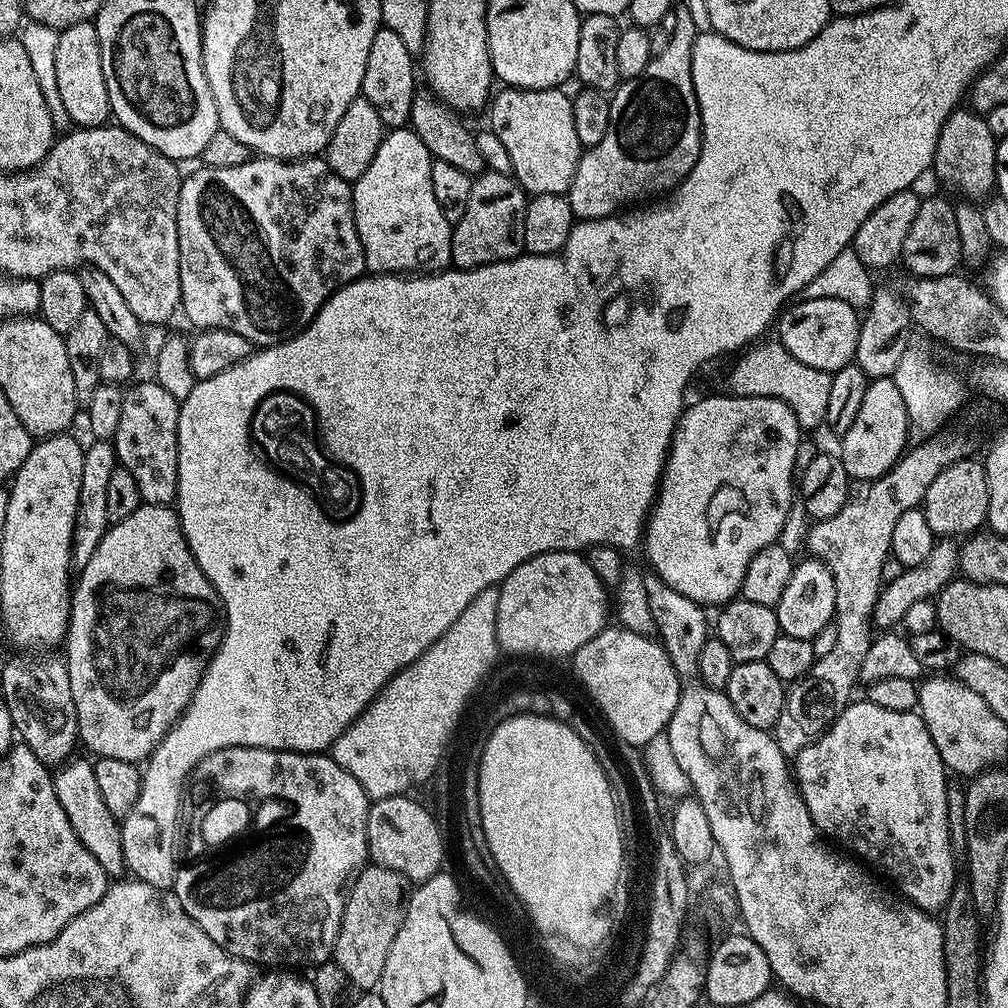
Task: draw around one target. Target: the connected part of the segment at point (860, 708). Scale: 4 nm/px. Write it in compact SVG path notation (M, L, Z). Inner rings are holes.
M867 698L861 699L861 704L856 703L849 703L848 707L840 713L839 718L829 726L827 732L821 734L814 743L803 748L795 756L794 779L799 787L800 797L803 798L810 810L810 818L829 841L837 840L837 842L832 842L837 845L845 844L845 846L840 845L845 849L853 848L853 850L848 850L855 853L861 861L867 862L869 865L877 864L878 867L884 868L885 874L889 876L887 879L893 885L900 884L901 889L899 888L899 891L902 893L903 899L921 908L923 912L939 913L948 905L950 894L956 889L958 877L956 877L956 856L952 853L952 828L948 825L947 778L949 779L949 777L946 775L942 758L938 754L938 746L934 746L934 738L930 738L930 730L926 730L919 711L899 712L898 710L888 710L886 706L874 706Z

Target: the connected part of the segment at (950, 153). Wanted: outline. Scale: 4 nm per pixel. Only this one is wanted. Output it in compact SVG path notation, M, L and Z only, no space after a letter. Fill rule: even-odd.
M957 107L956 111L946 118L946 122L940 131L936 158L934 161L934 173L940 180L953 184L965 192L965 197L987 197L996 188L996 146L997 137L990 134L990 126L987 119L975 110L967 107Z

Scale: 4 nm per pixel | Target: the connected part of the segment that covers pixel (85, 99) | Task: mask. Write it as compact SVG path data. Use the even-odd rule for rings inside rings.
M83 20L63 29L54 54L54 78L58 78L58 98L62 98L63 115L69 116L78 128L98 128L107 125L112 107L106 94L106 78L102 74L102 54L98 30L92 20Z

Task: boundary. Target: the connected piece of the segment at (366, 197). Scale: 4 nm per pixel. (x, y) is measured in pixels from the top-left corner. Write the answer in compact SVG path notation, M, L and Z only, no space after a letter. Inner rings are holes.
M411 127L393 128L380 141L378 150L374 154L374 162L366 166L366 170L352 184L352 209L354 210L354 226L358 230L358 238L362 242L364 251L364 267L372 274L416 274L423 270L431 274L447 269L452 264L452 230L453 224L446 222L446 214L442 214L442 209L438 207L438 198L434 198L434 182L430 182L430 166L434 157L426 150L422 138L413 132Z

